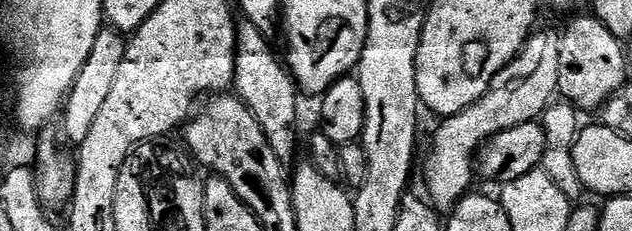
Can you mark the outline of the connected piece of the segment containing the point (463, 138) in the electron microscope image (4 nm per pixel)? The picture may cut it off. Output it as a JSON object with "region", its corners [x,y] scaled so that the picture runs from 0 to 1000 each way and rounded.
{"region":[[[845,139],[824,225],[788,307],[783,342],[777,342],[771,394],[752,450],[696,528],[698,545],[679,628],[679,684],[672,697],[671,831],[687,905],[715,913],[750,814],[752,701],[767,615],[809,550],[850,524],[869,468],[884,403],[886,199],[888,165],[880,139]]]}

